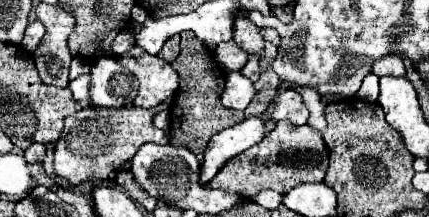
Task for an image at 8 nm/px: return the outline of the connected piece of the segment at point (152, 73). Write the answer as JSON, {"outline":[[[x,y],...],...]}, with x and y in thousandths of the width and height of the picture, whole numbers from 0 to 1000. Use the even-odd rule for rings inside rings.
{"outline":[[[322,212],[284,249],[275,276],[326,378],[326,424],[312,452],[317,488],[364,498],[401,461],[406,424],[415,415],[415,341],[392,286],[373,276],[368,258],[350,258],[345,240],[331,240],[331,221]]]}

